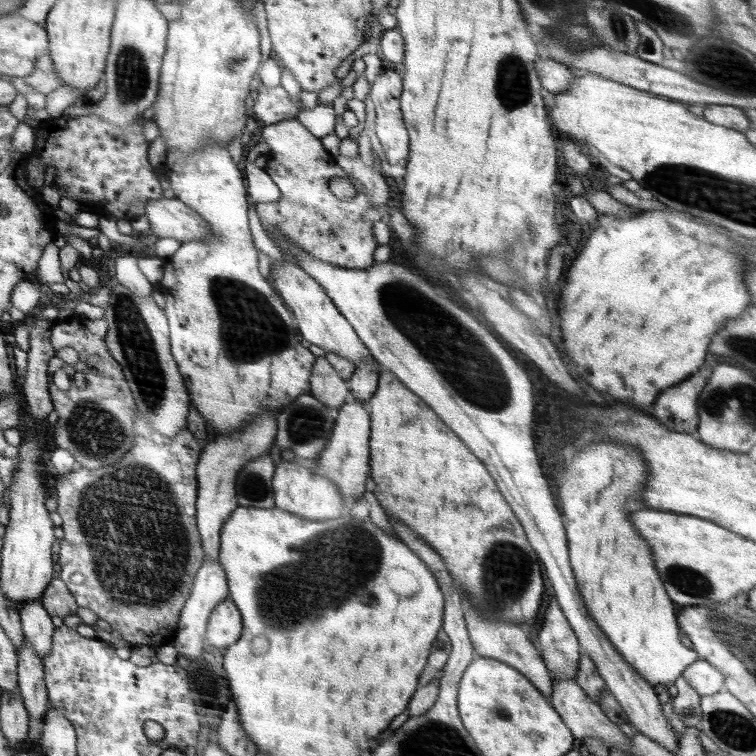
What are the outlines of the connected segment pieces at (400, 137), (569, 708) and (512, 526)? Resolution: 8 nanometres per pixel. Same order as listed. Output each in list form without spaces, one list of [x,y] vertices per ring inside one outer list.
[[[385,65],[385,68],[372,83],[369,96],[376,111],[375,134],[382,145],[386,159],[391,165],[396,164],[405,167],[410,157],[410,145],[407,125],[403,121],[402,113],[403,85],[404,78],[400,75],[400,68]]]
[[[552,677],[551,704],[560,712],[563,722],[571,730],[581,743],[586,737],[596,737],[604,742],[608,748],[625,748],[631,752],[632,740],[621,732],[616,723],[612,723],[604,710],[596,704],[596,700],[591,696],[586,696],[587,691],[576,682],[576,679],[554,679]]]
[[[383,368],[377,384],[377,390],[366,404],[371,410],[371,465],[372,480],[375,482],[373,492],[376,498],[380,500],[382,508],[386,510],[386,514],[394,516],[394,518],[402,520],[404,524],[408,524],[410,528],[414,528],[416,534],[420,534],[420,537],[431,545],[432,549],[442,557],[444,565],[447,566],[447,569],[454,576],[459,591],[466,591],[468,593],[472,607],[480,615],[488,619],[498,619],[500,621],[526,620],[526,623],[530,625],[534,623],[534,618],[536,618],[538,608],[540,608],[540,602],[542,602],[542,594],[544,594],[544,588],[542,588],[542,568],[540,568],[540,562],[538,562],[538,554],[536,554],[534,548],[530,548],[531,544],[528,544],[527,534],[523,529],[522,523],[514,513],[512,506],[507,502],[507,499],[503,497],[498,484],[487,470],[486,464],[480,458],[476,458],[470,452],[470,448],[466,448],[464,442],[446,426],[447,423],[442,422],[438,418],[439,415],[423,399],[416,395],[414,391],[404,386],[404,383],[400,382],[400,379],[391,370]]]

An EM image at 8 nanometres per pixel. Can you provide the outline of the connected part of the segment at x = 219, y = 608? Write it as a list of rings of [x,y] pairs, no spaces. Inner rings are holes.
[[[228,596],[227,600],[216,605],[207,622],[206,638],[208,642],[222,650],[234,645],[243,634],[243,615],[235,602]]]

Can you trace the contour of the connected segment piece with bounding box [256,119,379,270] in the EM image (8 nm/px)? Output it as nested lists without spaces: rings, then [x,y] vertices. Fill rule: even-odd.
[[[297,119],[263,127],[262,136],[270,150],[264,169],[281,192],[278,200],[256,205],[256,212],[268,237],[272,239],[270,229],[276,227],[285,240],[298,244],[310,256],[323,262],[348,270],[373,266],[378,242],[372,232],[373,222],[362,217],[373,209],[371,198],[364,187],[359,188],[350,200],[336,198],[328,188],[332,177],[342,173],[338,156],[328,151],[322,139],[313,135]]]

